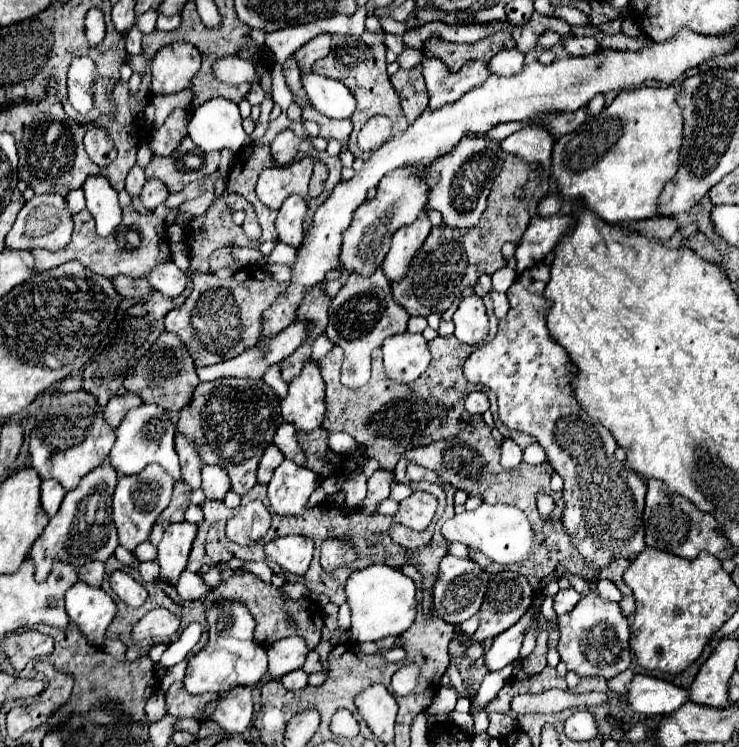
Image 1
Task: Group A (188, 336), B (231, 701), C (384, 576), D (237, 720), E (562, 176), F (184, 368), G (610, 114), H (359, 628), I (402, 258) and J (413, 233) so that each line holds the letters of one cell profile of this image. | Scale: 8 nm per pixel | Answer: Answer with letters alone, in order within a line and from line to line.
A
B D
C H
E G
F
I J

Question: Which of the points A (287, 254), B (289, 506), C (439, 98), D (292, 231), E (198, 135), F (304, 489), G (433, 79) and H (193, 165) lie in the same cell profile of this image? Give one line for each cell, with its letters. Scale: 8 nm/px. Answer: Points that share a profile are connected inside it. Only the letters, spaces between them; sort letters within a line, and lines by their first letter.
A
B F
C G
D
E
H

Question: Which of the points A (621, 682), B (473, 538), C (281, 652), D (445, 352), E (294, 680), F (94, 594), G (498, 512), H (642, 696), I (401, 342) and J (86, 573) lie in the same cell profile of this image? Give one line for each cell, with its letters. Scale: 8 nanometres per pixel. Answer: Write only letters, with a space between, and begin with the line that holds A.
A
B G
C
D
E
F
H
I
J

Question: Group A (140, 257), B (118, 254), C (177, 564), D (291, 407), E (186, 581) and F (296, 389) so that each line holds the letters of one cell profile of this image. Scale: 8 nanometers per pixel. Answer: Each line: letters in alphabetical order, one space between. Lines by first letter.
A B
C
D F
E

